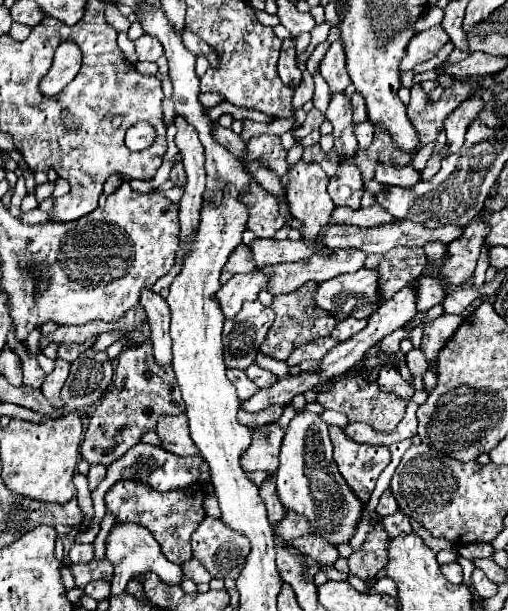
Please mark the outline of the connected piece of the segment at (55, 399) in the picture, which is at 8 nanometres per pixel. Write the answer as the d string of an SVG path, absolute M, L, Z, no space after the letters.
M56 358L56 368L52 374L48 374L40 386L40 390L44 392L46 400L52 402L54 408L62 408L62 400L60 400L60 388L64 386L66 382L66 376L68 376L68 370L70 370L70 364L66 360L60 360Z

